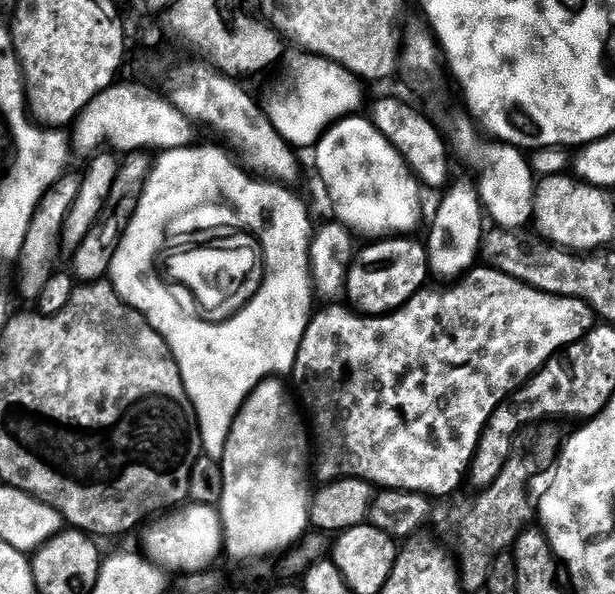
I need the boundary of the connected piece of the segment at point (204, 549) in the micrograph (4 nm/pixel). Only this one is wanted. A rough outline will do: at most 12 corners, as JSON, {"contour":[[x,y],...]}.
{"contour":[[216,508],[164,514],[147,553],[175,571],[203,571],[224,550]]}

